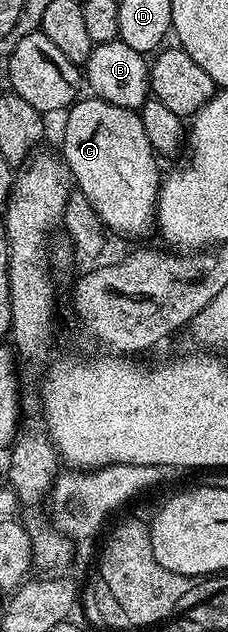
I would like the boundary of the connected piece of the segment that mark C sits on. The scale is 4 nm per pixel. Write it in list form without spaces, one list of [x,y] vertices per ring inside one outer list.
[[[92,95],[86,96],[86,98],[86,101],[81,99],[70,105],[67,110],[67,116],[69,116],[69,118],[65,121],[65,134],[61,137],[61,150],[59,150],[59,153],[63,158],[63,164],[67,170],[68,176],[71,178],[72,184],[76,186],[83,196],[85,196],[87,203],[91,203],[95,215],[110,234],[118,233],[121,237],[145,237],[149,232],[154,232],[155,229],[157,196],[161,190],[163,173],[162,170],[157,170],[158,158],[155,156],[151,143],[147,139],[147,131],[143,131],[143,119],[138,110],[128,109],[127,107],[115,107],[115,103],[107,103],[103,99],[99,99]]]

